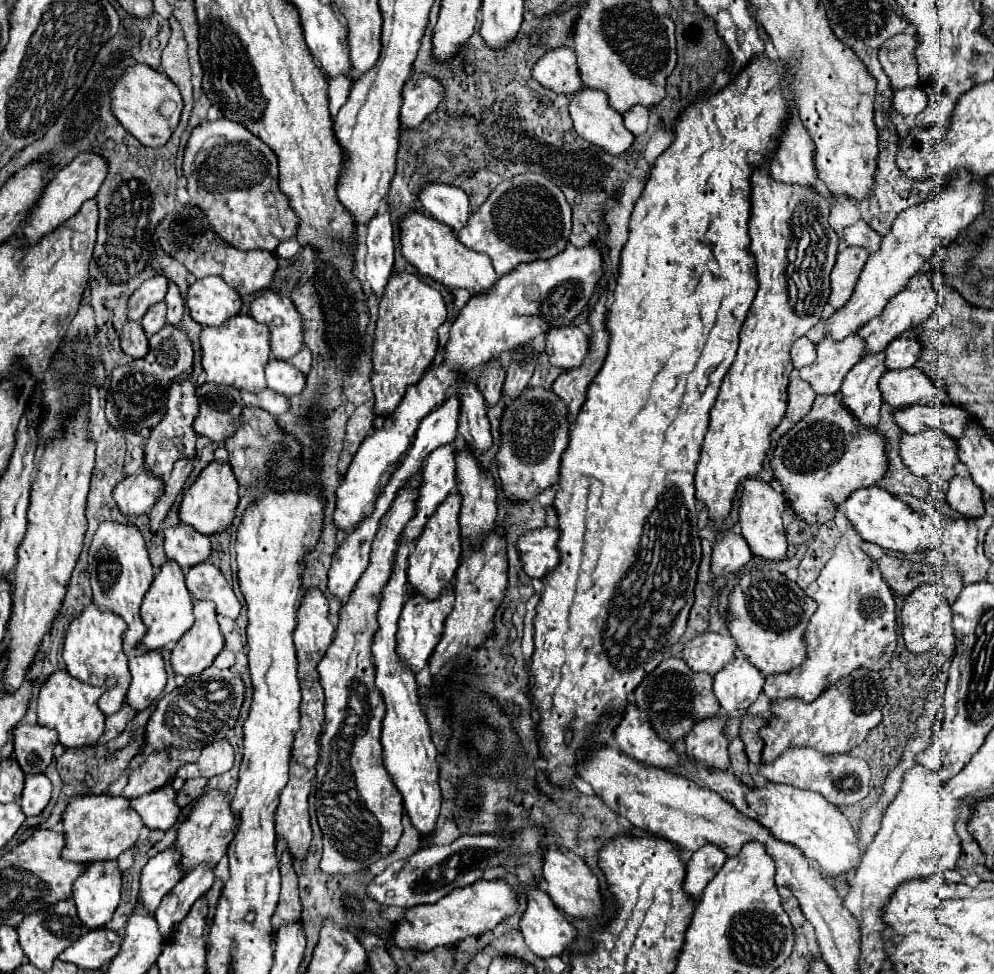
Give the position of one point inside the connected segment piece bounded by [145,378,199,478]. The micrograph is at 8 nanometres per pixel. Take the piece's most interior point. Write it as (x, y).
(173, 438)

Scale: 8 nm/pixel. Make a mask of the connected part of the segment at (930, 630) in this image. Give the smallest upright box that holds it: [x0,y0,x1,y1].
[899,584,955,658]

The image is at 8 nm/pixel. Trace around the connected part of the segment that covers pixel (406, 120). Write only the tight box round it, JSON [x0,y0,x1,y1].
[401,74,439,130]

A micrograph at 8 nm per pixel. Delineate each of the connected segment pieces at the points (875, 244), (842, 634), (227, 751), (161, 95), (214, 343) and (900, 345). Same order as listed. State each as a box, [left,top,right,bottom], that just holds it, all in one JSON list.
[[843,220,881,254],[763,524,897,702],[195,740,235,778],[111,64,183,146],[199,314,271,394],[885,338,921,370]]

